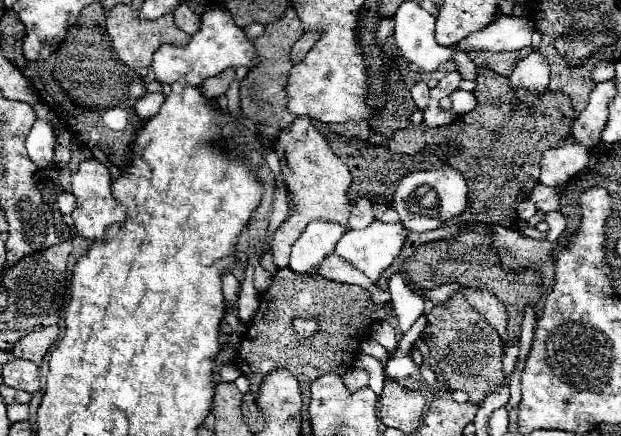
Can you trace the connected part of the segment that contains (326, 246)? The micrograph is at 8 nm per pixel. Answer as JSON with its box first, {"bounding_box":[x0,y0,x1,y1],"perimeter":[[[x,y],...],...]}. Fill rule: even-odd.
{"bounding_box":[289,222,343,274],"perimeter":[[[311,222],[301,238],[291,246],[289,268],[297,274],[303,274],[319,266],[329,254],[333,254],[341,236],[343,226],[333,226],[331,222]]]}

